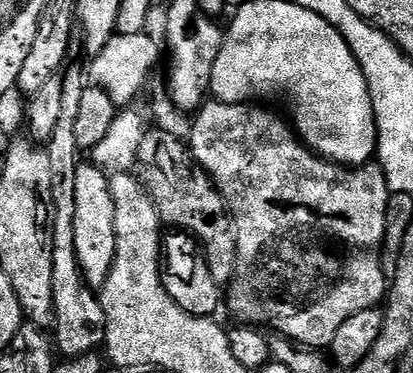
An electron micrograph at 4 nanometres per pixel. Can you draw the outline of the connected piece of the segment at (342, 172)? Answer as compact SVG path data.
M208 101L194 116L196 119L191 127L189 146L196 161L207 171L225 198L239 230L239 244L243 247L243 279L239 279L239 283L231 283L235 287L235 304L229 307L230 314L236 315L239 318L236 320L247 325L258 325L263 329L272 327L272 332L290 339L300 348L327 349L330 348L337 329L341 329L341 325L345 325L345 321L349 321L353 313L361 313L370 307L379 307L388 295L389 276L383 271L379 260L383 238L387 232L387 178L382 167L378 165L344 167L316 155L286 122L283 124L271 111L274 110L264 109L259 105Z

